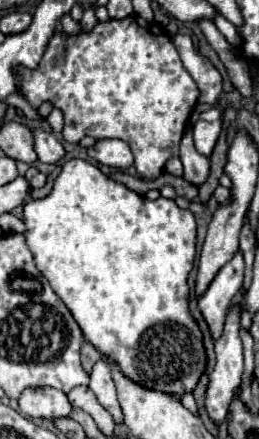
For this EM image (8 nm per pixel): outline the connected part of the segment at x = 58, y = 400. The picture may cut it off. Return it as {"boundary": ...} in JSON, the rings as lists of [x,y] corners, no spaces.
{"boundary":[[[28,387],[20,395],[20,413],[34,419],[68,417],[72,405],[64,391],[52,387]]]}

